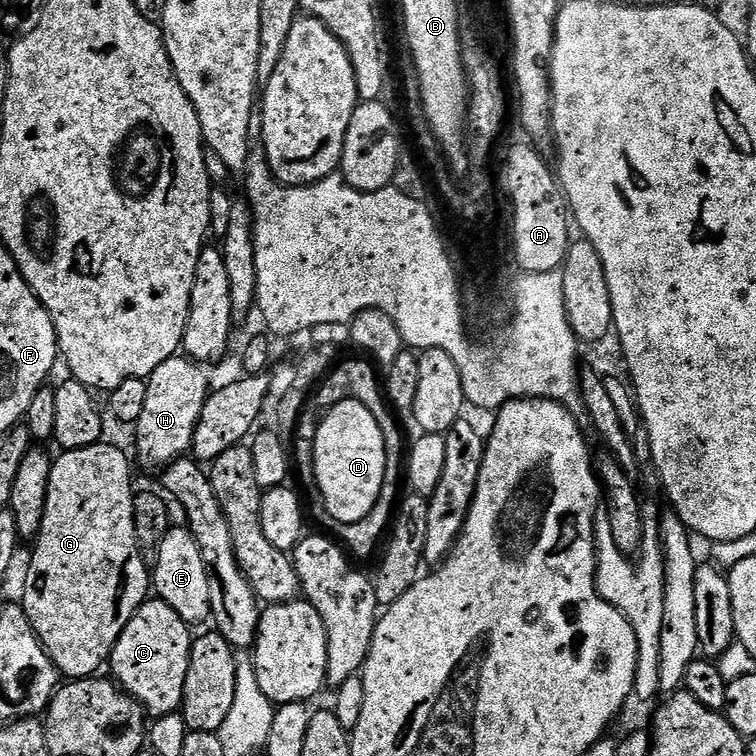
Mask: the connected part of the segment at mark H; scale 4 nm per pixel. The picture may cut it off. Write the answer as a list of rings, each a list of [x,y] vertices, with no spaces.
[[[187,355],[170,357],[158,370],[147,377],[146,406],[136,419],[136,452],[148,468],[164,470],[181,457],[189,455],[195,428],[199,424],[203,406],[210,395],[205,365],[189,360]]]

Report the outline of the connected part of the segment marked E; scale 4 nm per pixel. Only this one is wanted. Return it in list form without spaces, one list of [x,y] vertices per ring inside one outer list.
[[[169,527],[168,533],[155,549],[156,568],[154,564],[154,592],[159,599],[178,614],[189,626],[200,624],[212,615],[210,602],[210,584],[207,582],[206,564],[202,560],[199,544],[192,537],[188,528]]]

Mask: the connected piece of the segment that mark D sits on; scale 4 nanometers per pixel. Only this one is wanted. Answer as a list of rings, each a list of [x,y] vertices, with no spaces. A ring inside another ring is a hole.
[[[350,399],[333,404],[316,427],[312,453],[316,471],[314,484],[320,487],[322,507],[343,524],[362,522],[362,518],[374,510],[386,478],[386,442],[378,422],[374,422],[371,408]]]

